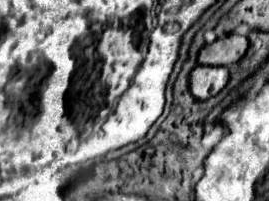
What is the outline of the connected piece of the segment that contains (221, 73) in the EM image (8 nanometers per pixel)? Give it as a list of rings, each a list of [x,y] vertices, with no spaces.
[[[197,65],[189,73],[189,91],[195,99],[209,99],[217,95],[229,81],[229,69],[227,67],[205,67]]]

